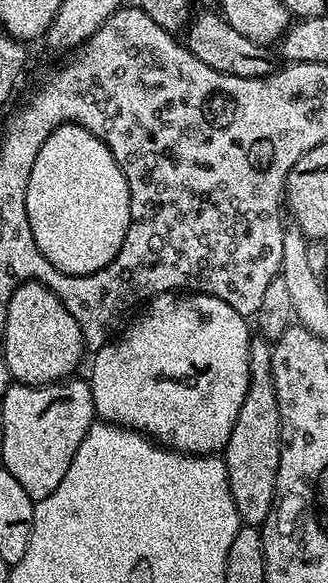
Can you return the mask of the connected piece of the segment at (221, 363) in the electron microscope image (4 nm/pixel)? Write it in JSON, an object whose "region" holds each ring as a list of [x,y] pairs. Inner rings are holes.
{"region":[[[174,292],[158,294],[145,303],[142,312],[143,314],[130,327],[127,325],[117,337],[101,346],[99,350],[93,351],[94,363],[90,366],[88,381],[92,392],[95,415],[101,421],[109,422],[112,426],[124,426],[139,431],[145,434],[147,438],[169,449],[177,450],[180,454],[217,455],[219,452],[225,451],[228,436],[232,436],[232,424],[236,424],[236,416],[240,412],[240,407],[244,404],[244,396],[248,394],[248,384],[250,383],[248,352],[250,351],[250,339],[252,337],[251,323],[249,326],[246,323],[249,321],[243,314],[236,312],[236,308],[232,308],[232,304],[224,304],[224,300],[220,300],[211,294],[197,292],[186,292],[181,296]]]}

